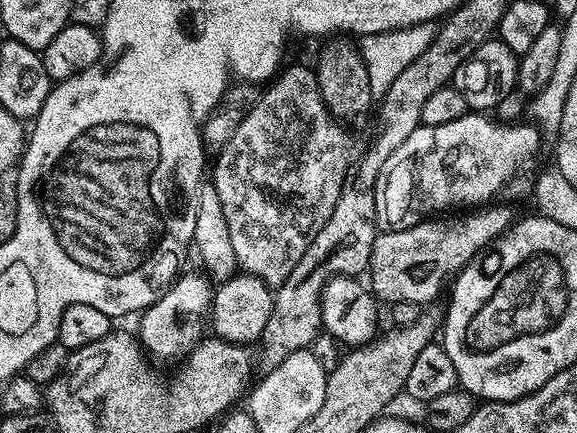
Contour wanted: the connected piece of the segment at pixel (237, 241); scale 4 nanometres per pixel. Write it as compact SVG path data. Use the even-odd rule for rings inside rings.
M291 65L273 81L264 93L262 90L258 94L241 123L230 130L231 138L224 143L215 161L213 184L221 199L221 211L225 211L225 223L229 223L229 239L233 239L233 255L237 255L239 269L244 274L261 278L267 286L278 287L289 279L317 231L321 231L329 215L333 215L337 199L349 180L347 160L351 153L347 150L344 128L321 99L314 68Z

